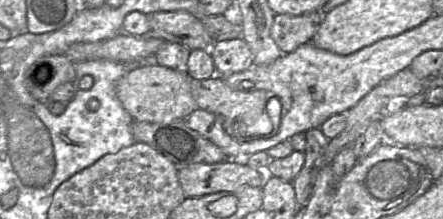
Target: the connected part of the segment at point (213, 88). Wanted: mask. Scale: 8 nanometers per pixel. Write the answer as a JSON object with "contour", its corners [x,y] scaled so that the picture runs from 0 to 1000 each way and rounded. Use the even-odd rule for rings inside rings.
{"contour":[[[483,342],[472,361],[433,361],[431,425],[447,498],[492,521],[506,543],[506,580],[521,621],[533,616],[533,598],[555,626],[612,603],[612,553],[600,511],[600,470],[621,434],[609,416],[549,420],[528,411],[499,352]]]}

